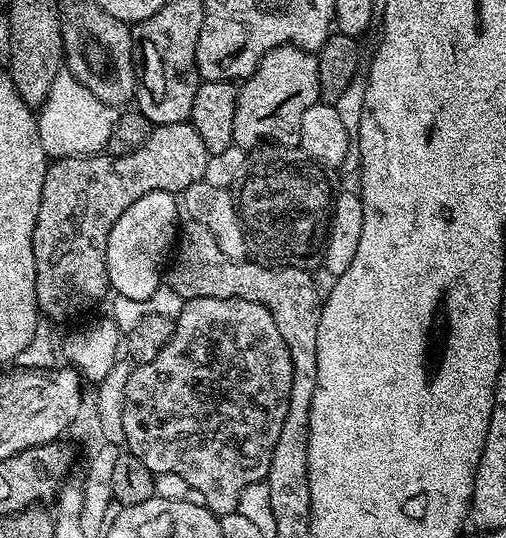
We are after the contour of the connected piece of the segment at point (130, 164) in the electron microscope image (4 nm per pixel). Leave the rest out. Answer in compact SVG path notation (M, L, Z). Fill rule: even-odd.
M191 122L183 124L157 124L152 129L152 133L134 150L134 154L125 156L109 156L107 154L85 155L85 156L66 156L60 159L53 159L46 170L46 178L42 182L42 198L38 206L38 218L34 222L34 266L36 267L36 306L45 317L52 320L68 320L71 316L80 316L83 312L88 312L104 295L109 295L110 285L106 274L106 242L110 238L110 230L114 230L114 222L126 214L126 206L134 206L142 194L151 192L170 192L173 194L183 194L187 188L194 186L199 180L204 179L206 174L206 162L209 154L206 146L202 143L202 138L198 138L198 130L194 130Z

